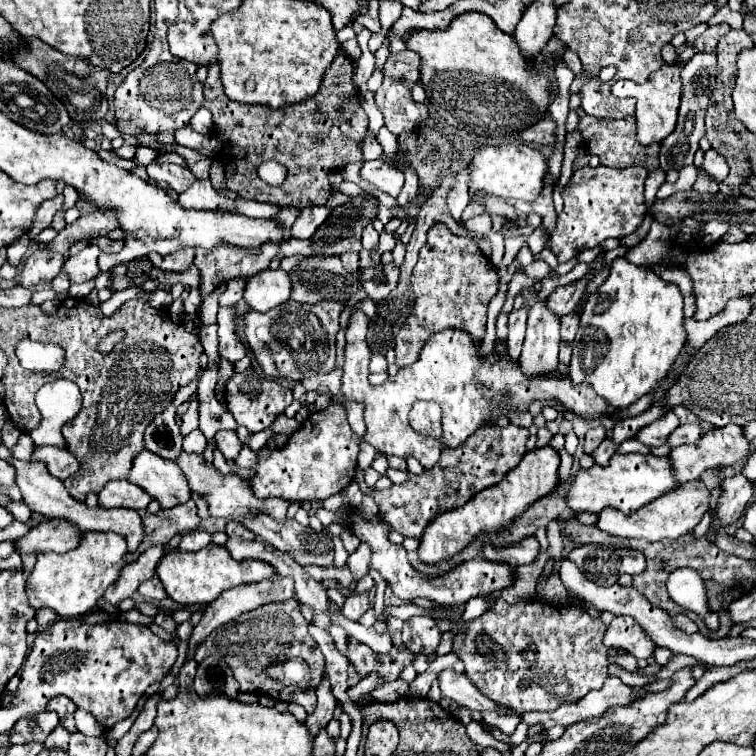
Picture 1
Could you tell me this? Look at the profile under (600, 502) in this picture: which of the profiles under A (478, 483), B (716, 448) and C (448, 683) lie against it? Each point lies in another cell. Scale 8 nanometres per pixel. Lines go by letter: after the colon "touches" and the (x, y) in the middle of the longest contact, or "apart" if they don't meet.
A: apart
B: touches (670, 471)
C: apart

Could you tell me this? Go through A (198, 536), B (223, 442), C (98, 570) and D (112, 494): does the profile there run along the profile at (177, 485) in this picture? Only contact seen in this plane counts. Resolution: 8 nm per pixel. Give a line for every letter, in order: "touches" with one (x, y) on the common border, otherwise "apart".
A: apart
B: apart
C: apart
D: touches (140, 487)

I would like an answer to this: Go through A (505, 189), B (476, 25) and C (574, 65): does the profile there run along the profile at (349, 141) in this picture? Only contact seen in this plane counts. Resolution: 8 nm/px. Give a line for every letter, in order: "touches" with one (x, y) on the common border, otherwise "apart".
A: apart
B: apart
C: apart

